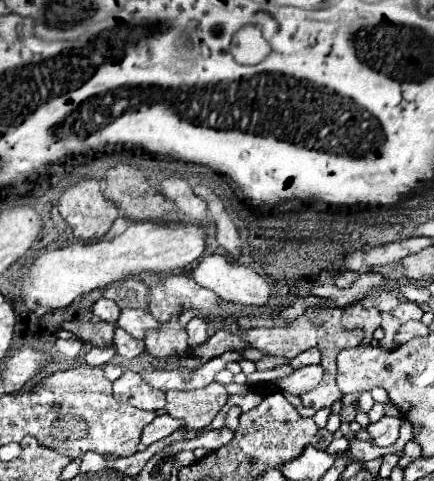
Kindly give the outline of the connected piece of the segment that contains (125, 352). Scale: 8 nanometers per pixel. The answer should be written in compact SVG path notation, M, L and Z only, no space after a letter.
M116 328L116 334L114 334L114 346L116 346L116 352L126 358L126 360L132 360L132 358L138 358L142 352L144 352L144 342L138 340L138 338L132 338L128 332L124 332L122 328Z

